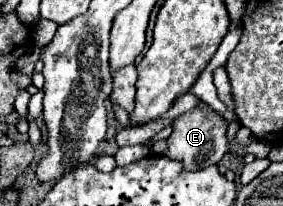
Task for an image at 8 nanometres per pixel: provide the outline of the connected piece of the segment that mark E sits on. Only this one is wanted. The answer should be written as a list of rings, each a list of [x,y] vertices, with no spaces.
[[[201,104],[201,108],[195,108],[173,122],[173,132],[167,138],[167,150],[163,152],[163,156],[181,162],[185,170],[193,172],[207,166],[215,166],[229,152],[229,142],[225,132],[227,132],[225,120],[219,114],[215,114],[207,104]]]

